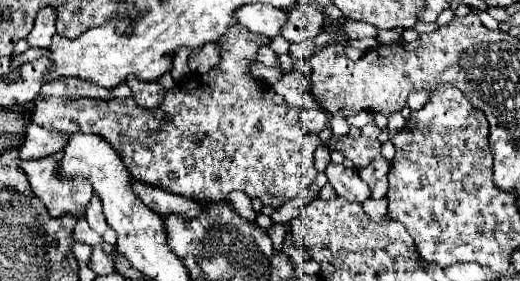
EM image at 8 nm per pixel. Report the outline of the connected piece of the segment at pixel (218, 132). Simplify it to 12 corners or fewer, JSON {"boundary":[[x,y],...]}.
{"boundary":[[233,24],[221,64],[133,98],[35,98],[45,130],[103,136],[135,180],[279,208],[321,140],[249,74]]}

